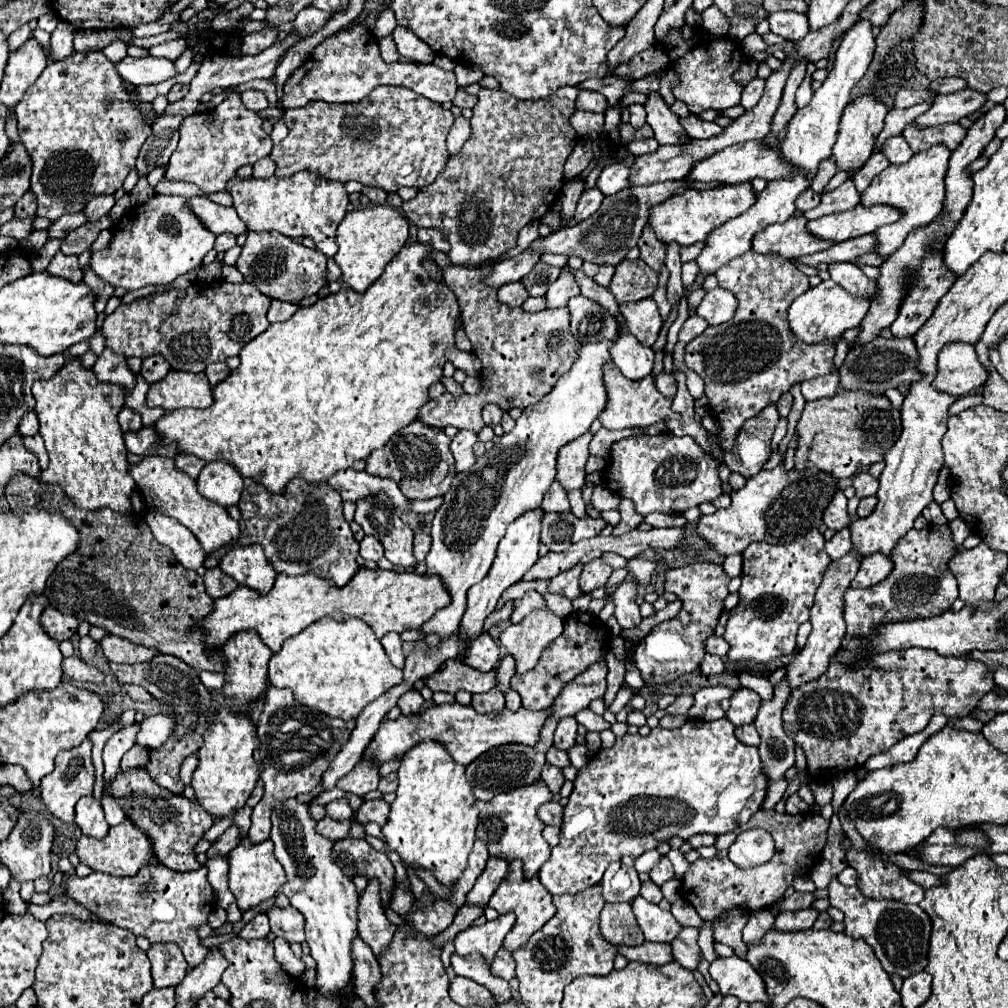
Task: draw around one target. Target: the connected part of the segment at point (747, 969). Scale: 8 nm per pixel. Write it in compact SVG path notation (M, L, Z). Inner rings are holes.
M738 956L716 958L710 964L708 972L720 984L720 992L724 996L734 994L746 1002L760 1000L760 1002L770 1004L764 984L762 984L762 976L744 958L738 958Z

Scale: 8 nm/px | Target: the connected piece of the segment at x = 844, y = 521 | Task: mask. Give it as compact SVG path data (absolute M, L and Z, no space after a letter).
M836 490L836 496L832 496L828 510L824 510L824 524L832 530L840 530L848 526L848 512L846 512L846 496L842 494L842 490Z

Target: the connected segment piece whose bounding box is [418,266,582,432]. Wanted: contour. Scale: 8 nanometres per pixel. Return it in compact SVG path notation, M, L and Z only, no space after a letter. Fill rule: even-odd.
M444 266L442 268L444 274L444 282L446 286L452 288L452 292L458 298L460 310L462 310L462 322L464 322L464 330L468 340L472 342L472 352L480 360L482 360L482 388L478 394L462 394L462 396L452 396L450 392L444 392L440 398L428 400L422 408L418 418L434 428L446 428L446 426L456 426L456 428L468 428L474 432L480 432L484 428L482 422L482 408L488 402L498 404L502 410L510 410L510 408L526 408L530 404L536 404L542 396L546 396L556 380L568 372L568 368L576 362L576 356L582 348L580 342L576 342L570 334L570 312L568 308L556 308L556 310L542 310L536 314L528 314L520 308L510 308L502 302L496 300L496 288L486 288L482 286L482 278L486 274L490 274L488 270L464 270L464 268L456 268L456 266Z

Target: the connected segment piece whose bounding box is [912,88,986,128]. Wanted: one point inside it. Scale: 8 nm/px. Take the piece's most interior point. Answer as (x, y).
(947, 108)

